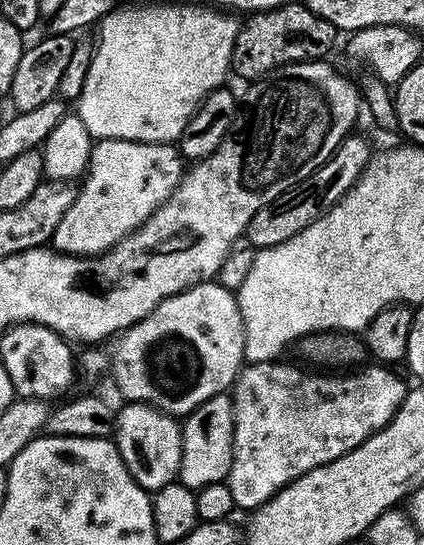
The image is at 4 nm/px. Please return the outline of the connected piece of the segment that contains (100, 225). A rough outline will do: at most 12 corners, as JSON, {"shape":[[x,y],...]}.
{"shape":[[95,140],[62,225],[113,245],[184,164],[169,144]]}

